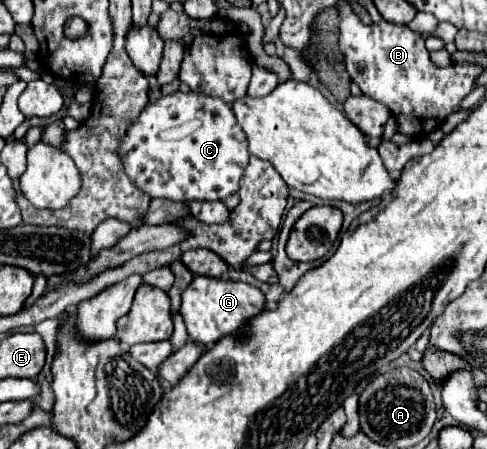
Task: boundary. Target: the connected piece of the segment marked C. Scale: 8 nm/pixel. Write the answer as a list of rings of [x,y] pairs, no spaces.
[[[181,90],[161,96],[153,104],[147,104],[139,118],[129,124],[125,136],[121,138],[117,154],[127,178],[133,182],[135,188],[145,192],[149,198],[183,204],[189,204],[193,200],[215,202],[235,194],[251,156],[247,150],[247,136],[243,134],[239,122],[235,122],[235,114],[227,102],[223,102],[221,98]]]

